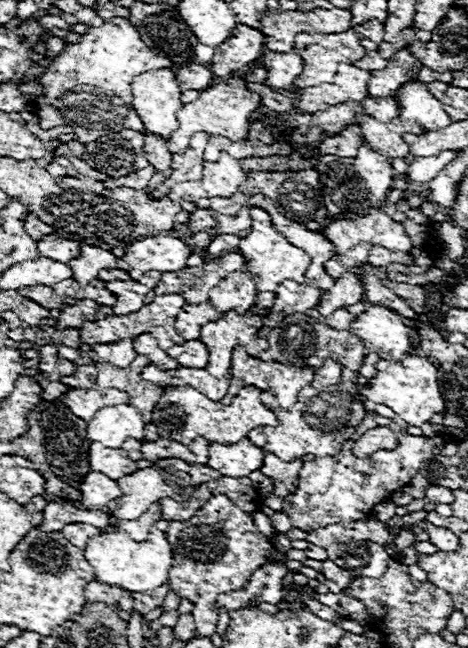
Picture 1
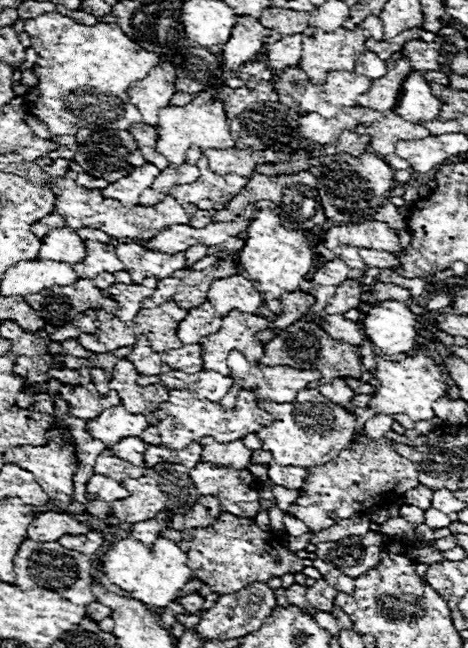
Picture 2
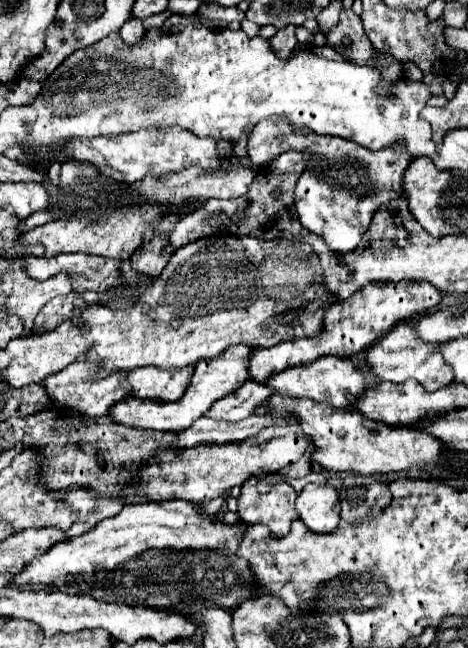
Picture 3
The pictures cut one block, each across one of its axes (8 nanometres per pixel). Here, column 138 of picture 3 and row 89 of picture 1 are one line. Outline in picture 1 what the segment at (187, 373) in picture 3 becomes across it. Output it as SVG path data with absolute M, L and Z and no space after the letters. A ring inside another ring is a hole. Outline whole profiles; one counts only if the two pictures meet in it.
M402 48L388 60L388 66L384 70L372 72L368 84L368 96L372 98L396 96L398 88L408 80L416 80L420 70L422 64L410 56L408 48Z

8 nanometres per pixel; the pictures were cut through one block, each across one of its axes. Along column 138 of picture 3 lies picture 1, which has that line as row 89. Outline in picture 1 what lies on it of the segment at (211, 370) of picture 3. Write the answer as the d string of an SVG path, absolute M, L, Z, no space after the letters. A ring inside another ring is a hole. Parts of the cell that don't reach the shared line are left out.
M410 80L398 90L398 110L402 120L418 122L426 130L440 130L450 124L450 116L444 112L442 104L428 92L424 82Z

